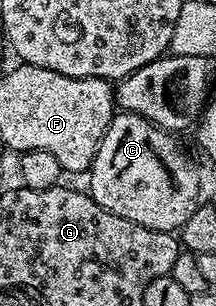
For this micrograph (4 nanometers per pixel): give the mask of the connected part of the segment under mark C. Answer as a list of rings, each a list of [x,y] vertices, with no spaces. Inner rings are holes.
[[[116,112],[99,144],[89,170],[91,198],[105,211],[121,215],[153,231],[175,233],[200,204],[199,173],[195,165],[179,150],[178,136],[150,125],[136,113]]]

